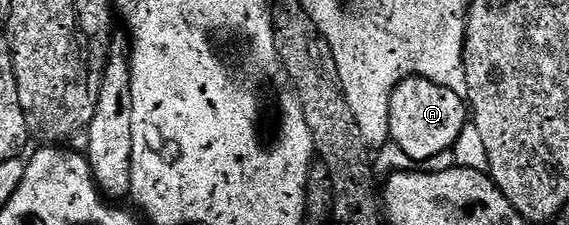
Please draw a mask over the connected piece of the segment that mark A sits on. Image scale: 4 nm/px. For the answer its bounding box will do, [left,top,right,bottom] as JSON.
[389,79,467,161]

